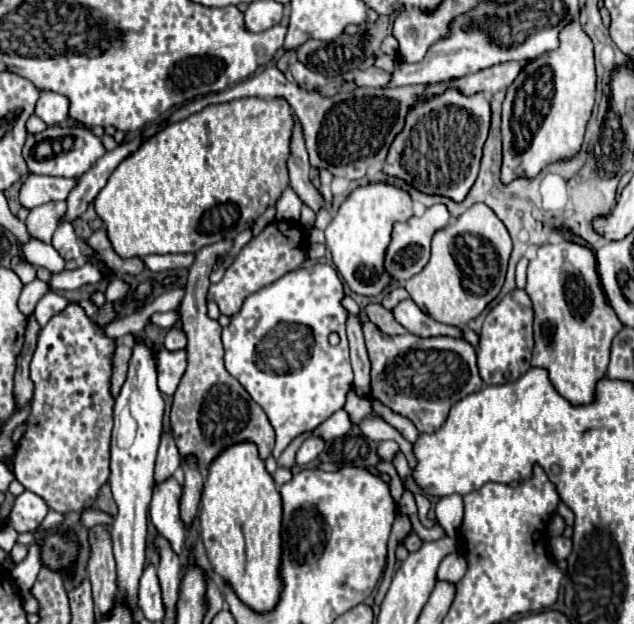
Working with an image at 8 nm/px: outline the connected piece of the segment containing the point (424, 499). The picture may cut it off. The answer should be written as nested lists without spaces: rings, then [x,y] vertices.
[[[418,493],[414,496],[417,509],[418,509],[418,518],[423,526],[427,528],[433,527],[437,523],[433,523],[431,520],[428,519],[427,513],[430,509],[430,501],[428,497],[423,493]]]

